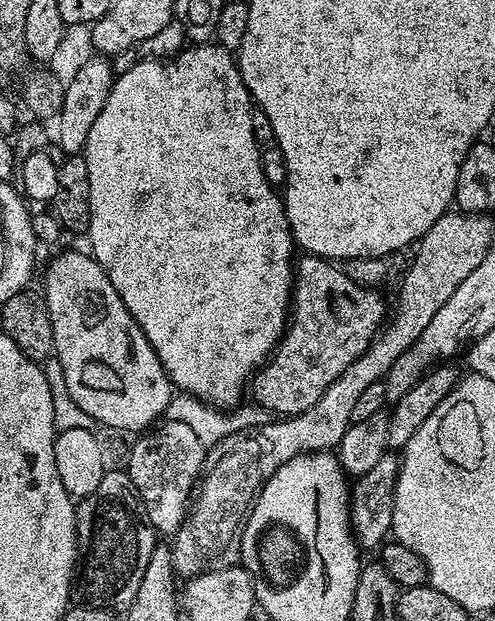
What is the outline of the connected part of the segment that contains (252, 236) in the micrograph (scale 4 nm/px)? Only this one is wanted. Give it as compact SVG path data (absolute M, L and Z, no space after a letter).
M215 41L191 45L188 48L188 51L181 52L172 63L158 63L155 59L147 59L144 63L133 64L123 76L120 74L114 80L112 91L108 95L108 100L105 101L105 107L101 109L101 113L97 116L97 121L93 123L93 127L89 131L85 148L85 158L87 160L87 168L89 169L89 209L91 210L91 220L87 226L85 235L86 238L91 238L91 247L89 246L90 254L94 255L96 261L101 265L101 269L105 269L105 277L109 277L109 281L113 281L113 289L117 289L117 297L121 297L121 301L125 305L125 309L129 309L133 321L137 321L137 325L141 329L141 333L145 333L149 345L153 345L153 349L157 353L157 357L161 361L165 373L171 378L172 384L180 392L195 395L212 407L231 409L243 399L241 397L245 395L245 388L248 386L249 380L267 362L271 352L278 347L279 341L283 337L284 330L289 322L289 308L293 303L293 260L296 258L297 248L295 246L295 239L291 235L291 226L287 220L287 210L283 208L283 200L280 192L272 187L263 172L261 157L259 156L261 144L253 137L253 117L251 116L253 100L239 72L239 64L236 56L228 51L226 47L220 47L218 42Z

